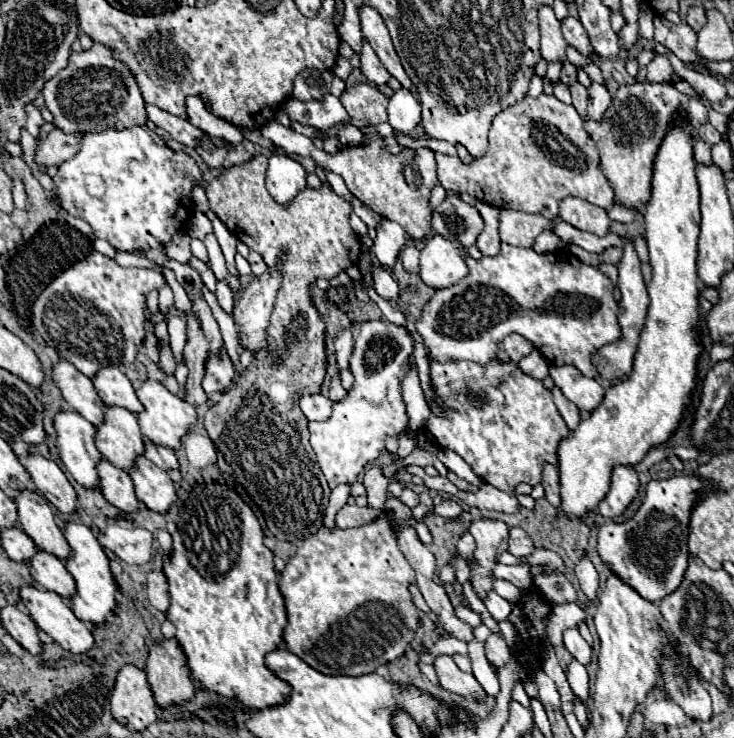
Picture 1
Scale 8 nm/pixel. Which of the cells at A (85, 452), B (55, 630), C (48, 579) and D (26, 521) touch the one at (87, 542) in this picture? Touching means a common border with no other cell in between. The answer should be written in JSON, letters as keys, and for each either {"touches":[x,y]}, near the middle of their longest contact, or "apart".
{"A":"apart","B":{"touches":[74,612]},"C":{"touches":[72,577]},"D":{"touches":[68,544]}}

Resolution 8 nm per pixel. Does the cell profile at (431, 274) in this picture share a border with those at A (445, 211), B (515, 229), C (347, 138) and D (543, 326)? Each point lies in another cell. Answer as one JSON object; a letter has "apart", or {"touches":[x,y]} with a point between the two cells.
{"A":{"touches":[450,239]},"B":"apart","C":"apart","D":{"touches":[462,278]}}

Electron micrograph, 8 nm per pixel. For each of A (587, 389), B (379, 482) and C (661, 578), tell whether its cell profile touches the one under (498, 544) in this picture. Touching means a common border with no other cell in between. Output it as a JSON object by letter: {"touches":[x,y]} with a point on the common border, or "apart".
{"A":"apart","B":"apart","C":"apart"}

